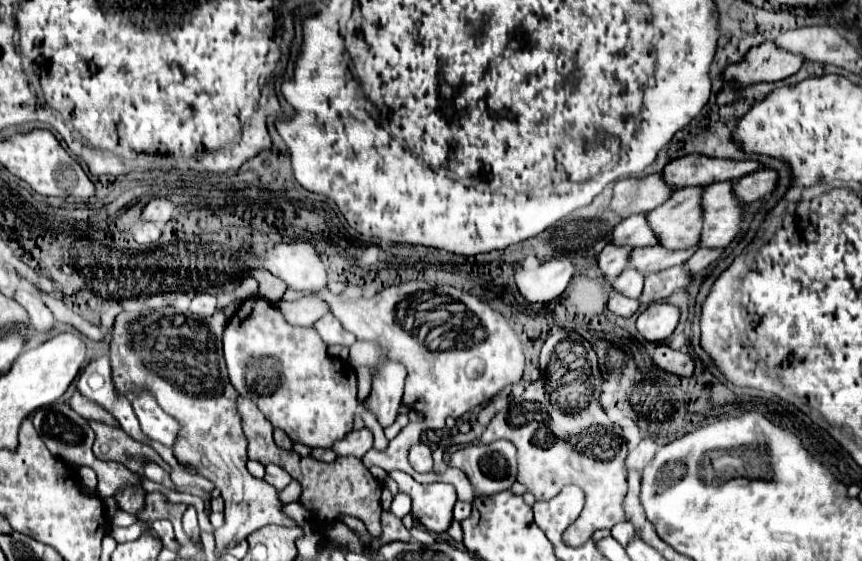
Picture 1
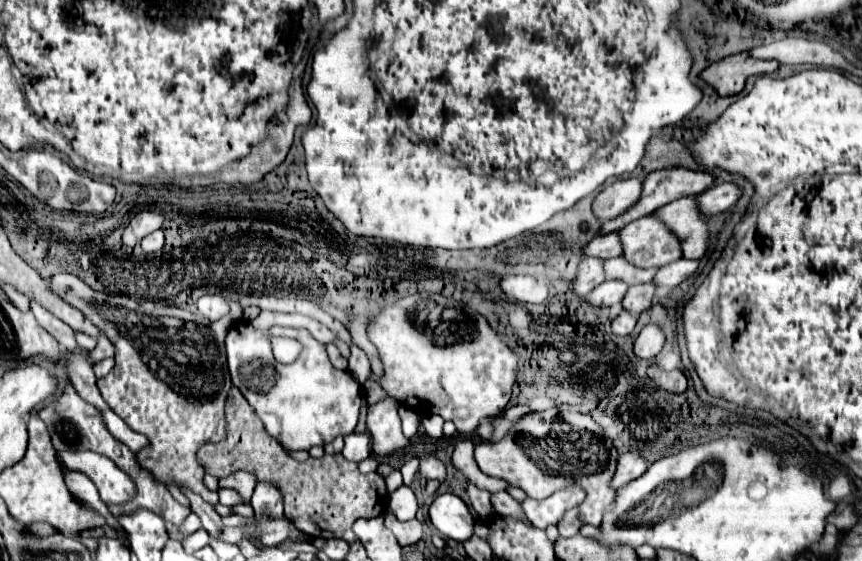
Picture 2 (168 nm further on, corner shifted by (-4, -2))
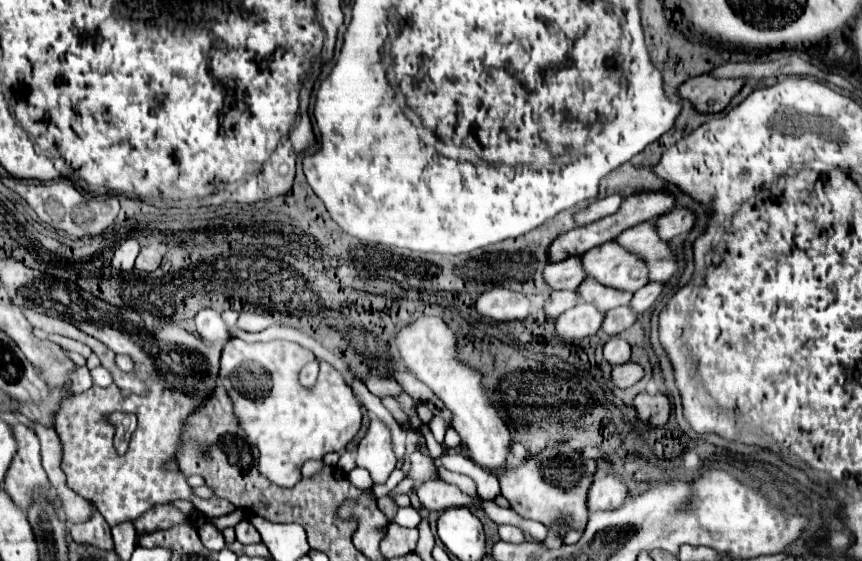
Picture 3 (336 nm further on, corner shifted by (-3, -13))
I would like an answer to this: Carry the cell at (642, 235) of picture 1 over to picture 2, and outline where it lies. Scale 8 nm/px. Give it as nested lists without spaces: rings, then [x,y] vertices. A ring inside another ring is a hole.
[[[617,231],[609,235],[597,235],[591,243],[581,249],[581,257],[597,257],[597,259],[611,259],[619,257],[621,245],[617,245]]]

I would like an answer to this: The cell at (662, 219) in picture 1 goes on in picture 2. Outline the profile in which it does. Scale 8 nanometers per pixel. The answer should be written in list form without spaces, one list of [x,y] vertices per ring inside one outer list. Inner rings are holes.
[[[651,215],[641,217],[619,231],[621,257],[641,269],[663,267],[681,257],[677,239],[661,221],[653,221]]]

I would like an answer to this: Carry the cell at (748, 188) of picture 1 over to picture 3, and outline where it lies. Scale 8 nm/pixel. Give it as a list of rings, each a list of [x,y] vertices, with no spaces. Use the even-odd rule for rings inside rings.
[[[676,206],[668,214],[664,214],[656,220],[656,230],[658,230],[660,238],[672,240],[680,234],[690,232],[694,228],[694,222],[696,222],[696,212],[694,210]]]

